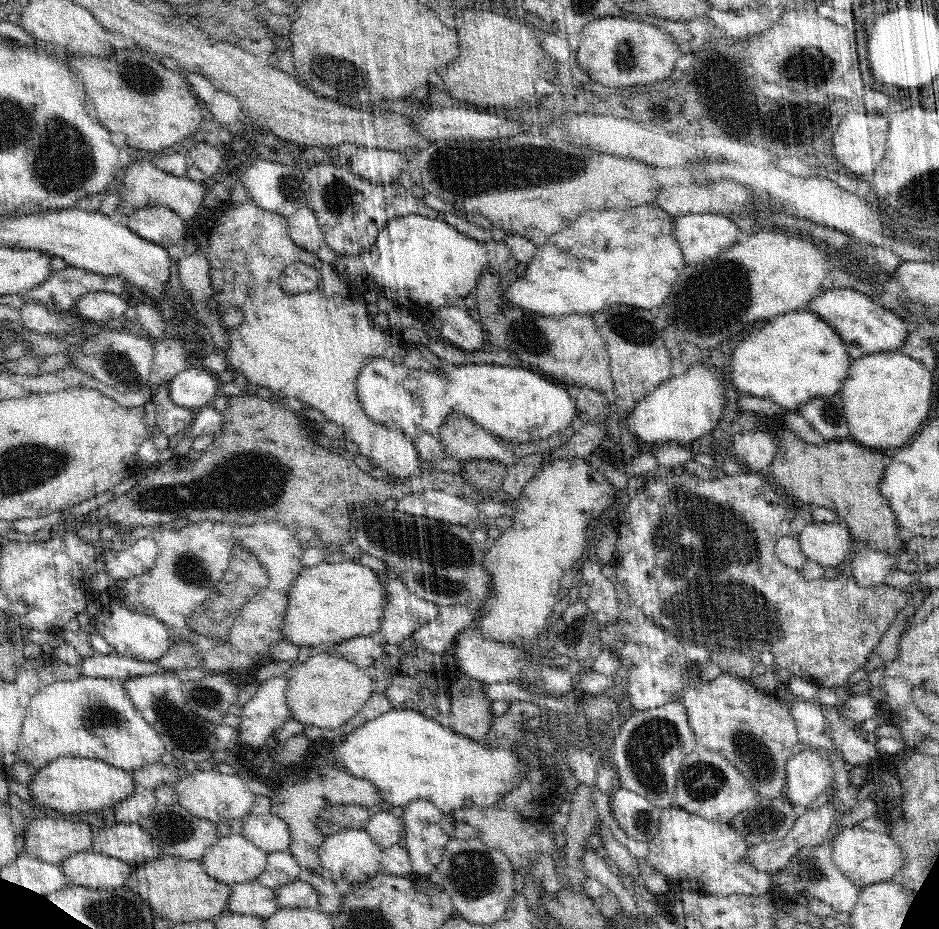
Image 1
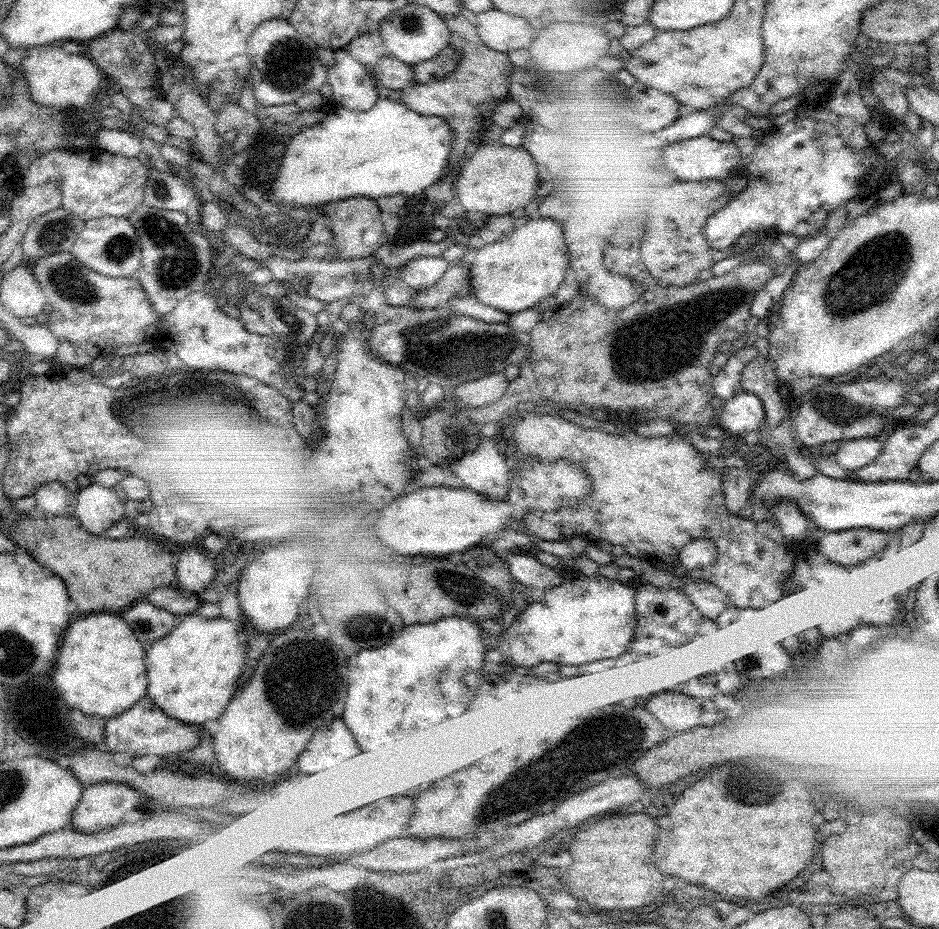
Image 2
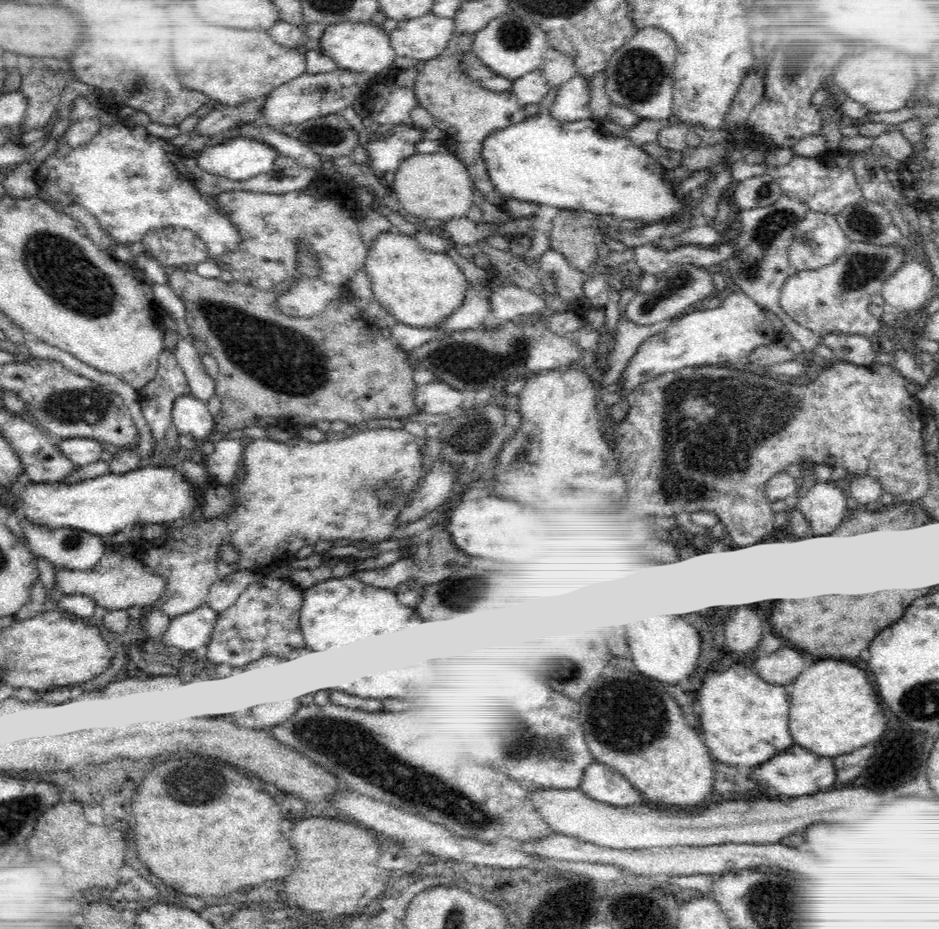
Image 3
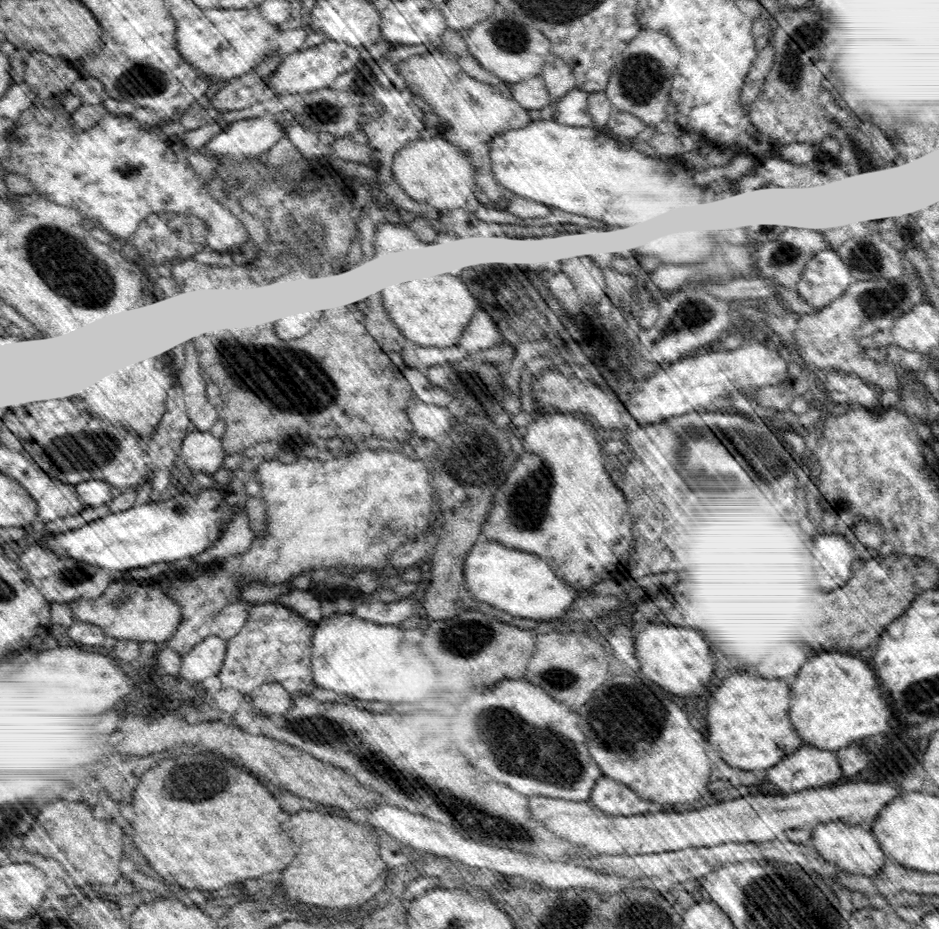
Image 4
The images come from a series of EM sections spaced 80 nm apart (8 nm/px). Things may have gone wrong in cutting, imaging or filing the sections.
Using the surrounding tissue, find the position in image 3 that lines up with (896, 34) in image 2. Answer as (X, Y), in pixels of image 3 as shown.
(33, 48)

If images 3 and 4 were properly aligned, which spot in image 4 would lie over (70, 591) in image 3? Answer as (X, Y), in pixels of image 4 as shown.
(77, 624)

